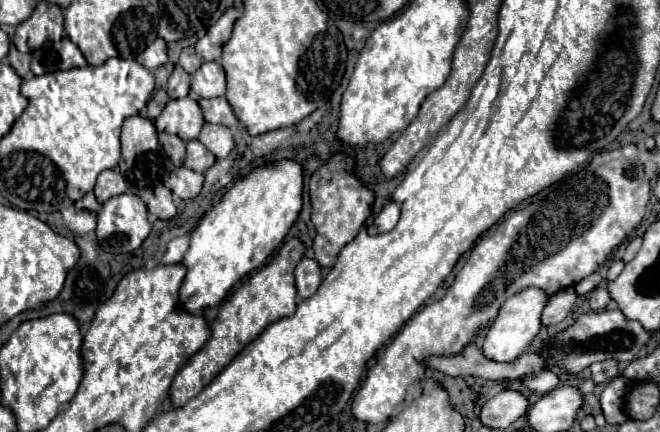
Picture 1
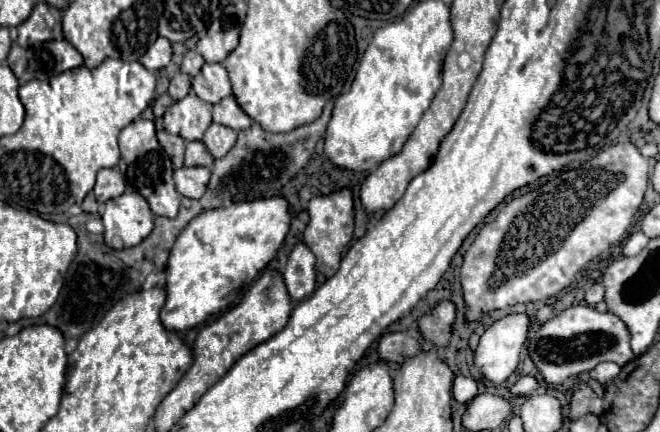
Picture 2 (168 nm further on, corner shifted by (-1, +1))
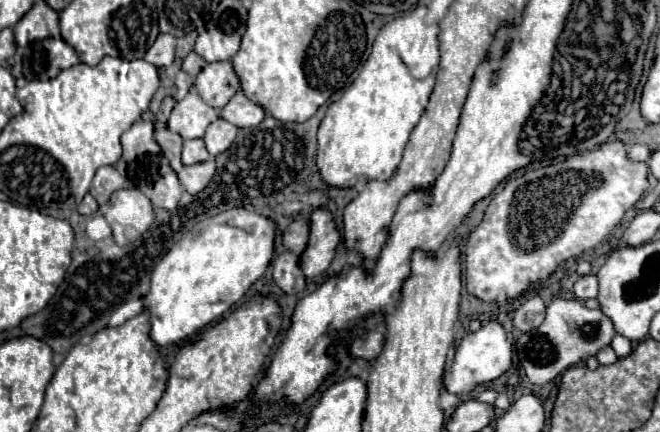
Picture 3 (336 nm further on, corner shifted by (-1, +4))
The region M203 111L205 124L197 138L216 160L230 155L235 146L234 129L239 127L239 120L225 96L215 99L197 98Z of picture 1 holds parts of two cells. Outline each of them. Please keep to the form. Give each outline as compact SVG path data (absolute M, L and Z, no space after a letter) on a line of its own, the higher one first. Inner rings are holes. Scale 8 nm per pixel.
M225 96L215 97L215 99L197 98L200 108L203 111L205 122L225 125L231 129L239 127L239 120L234 115L234 111Z
M205 122L200 136L197 138L216 160L224 159L230 155L235 146L234 129L225 125Z

